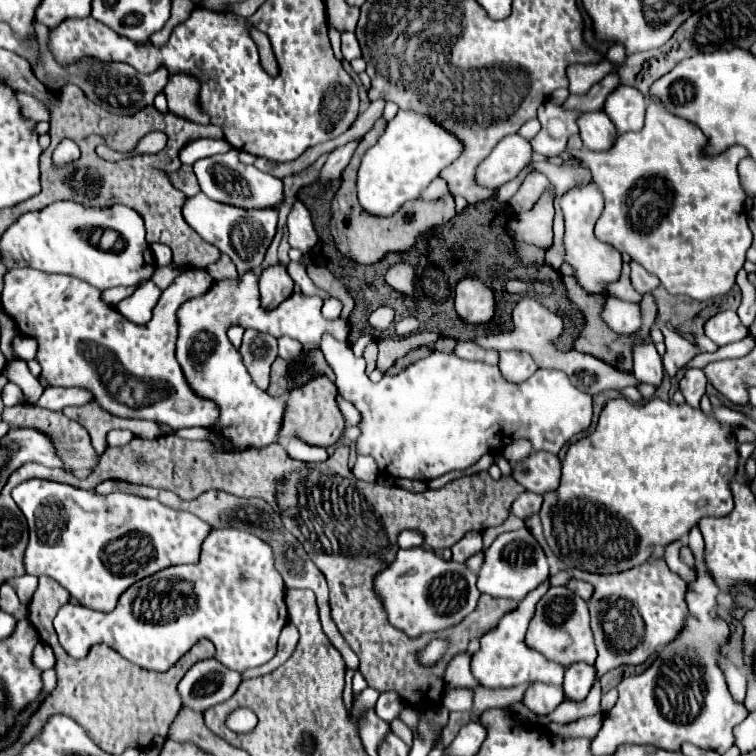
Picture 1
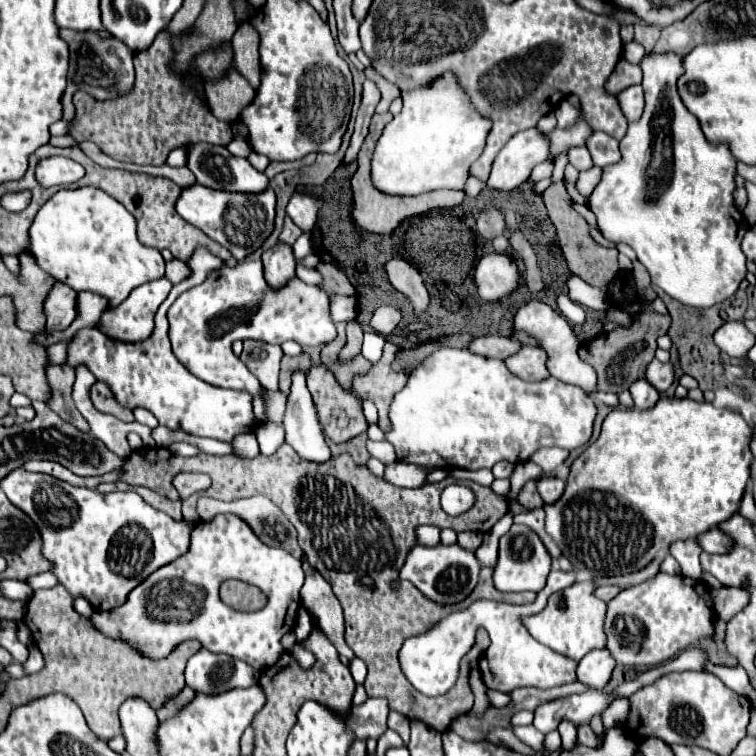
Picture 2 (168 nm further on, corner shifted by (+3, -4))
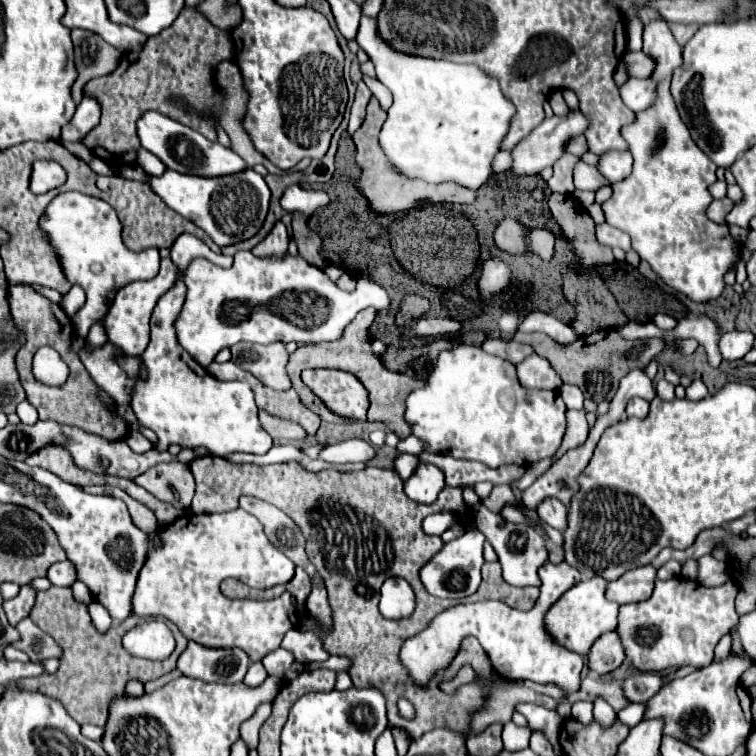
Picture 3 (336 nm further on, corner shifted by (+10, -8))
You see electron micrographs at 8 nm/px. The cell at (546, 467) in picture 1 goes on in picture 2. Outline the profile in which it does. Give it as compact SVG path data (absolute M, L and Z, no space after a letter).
M543 478L543 480L539 480L537 488L539 488L539 494L545 504L555 504L555 500L559 500L559 496L563 496L565 482L559 478Z

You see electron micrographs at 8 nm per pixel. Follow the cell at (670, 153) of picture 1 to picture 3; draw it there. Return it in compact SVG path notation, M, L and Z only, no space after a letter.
M662 18L644 28L642 52L656 64L650 76L656 80L656 98L650 108L638 112L636 120L620 130L634 156L634 170L628 178L612 184L612 196L600 206L606 222L630 236L632 250L650 264L666 286L694 302L710 302L722 296L724 276L740 260L740 244L730 234L728 224L716 224L706 216L714 200L708 188L716 182L716 164L694 144L670 94L672 72L682 64L682 48Z

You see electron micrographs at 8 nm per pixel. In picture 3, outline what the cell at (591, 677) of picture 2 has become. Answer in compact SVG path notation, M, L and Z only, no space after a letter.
M616 630L600 636L588 652L588 668L590 672L596 672L598 676L614 672L624 662L624 650L620 648L620 642L616 640Z

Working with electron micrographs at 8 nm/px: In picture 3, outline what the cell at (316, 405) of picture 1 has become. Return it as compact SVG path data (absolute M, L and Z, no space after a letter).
M304 370L302 382L336 416L348 420L366 420L368 394L360 380L342 370Z

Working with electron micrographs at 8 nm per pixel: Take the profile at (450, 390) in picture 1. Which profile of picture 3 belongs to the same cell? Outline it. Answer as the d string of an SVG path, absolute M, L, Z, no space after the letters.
M458 344L454 346L452 350L444 350L440 352L436 364L434 364L434 370L430 372L426 384L418 390L412 390L406 398L406 412L404 412L404 420L408 422L408 426L412 428L412 436L416 438L422 438L422 442L426 444L426 452L428 454L448 454L452 458L460 458L460 460L476 460L476 462L482 462L486 464L488 468L500 468L500 466L506 466L506 464L518 464L518 466L528 466L532 462L538 462L542 458L548 458L552 456L564 434L566 434L566 404L560 396L558 390L528 390L524 388L518 378L516 378L516 368L514 364L498 358L498 356L492 356L492 354L486 354L482 348L478 346L466 346L466 344Z

